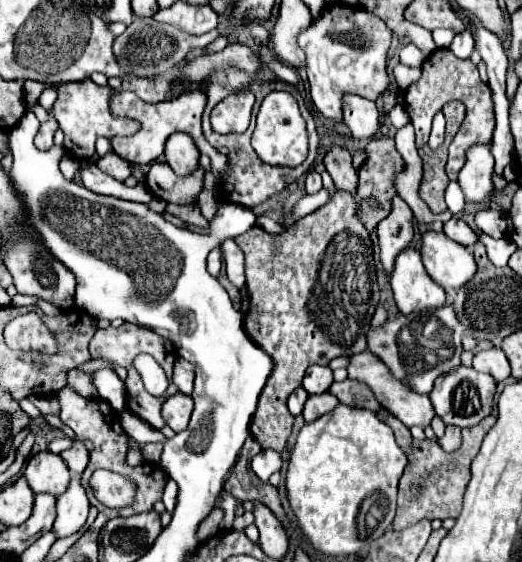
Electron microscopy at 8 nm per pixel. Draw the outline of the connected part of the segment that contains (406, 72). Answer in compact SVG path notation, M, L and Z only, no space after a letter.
M401 63L394 67L394 77L396 77L396 83L400 85L402 91L406 91L408 85L416 81L416 73L418 73L416 69L410 69Z

